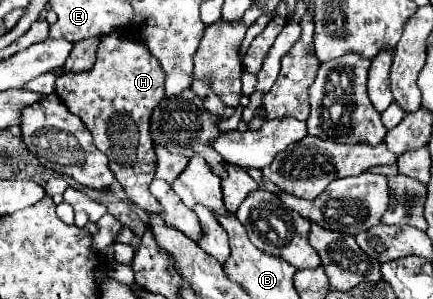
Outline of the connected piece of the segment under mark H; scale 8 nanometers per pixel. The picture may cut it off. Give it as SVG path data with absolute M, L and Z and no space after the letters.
M122 34L102 36L99 45L92 70L58 76L56 94L88 126L96 148L108 156L128 200L150 214L162 216L160 202L148 190L156 172L156 154L148 128L152 108L164 98L164 70L144 44L124 40Z

